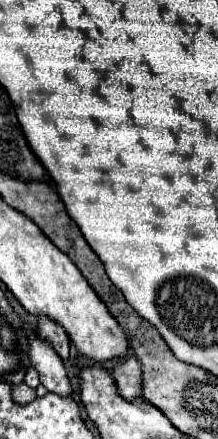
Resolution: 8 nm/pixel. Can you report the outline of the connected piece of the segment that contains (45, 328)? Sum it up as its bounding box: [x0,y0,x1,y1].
[38,317,70,361]

